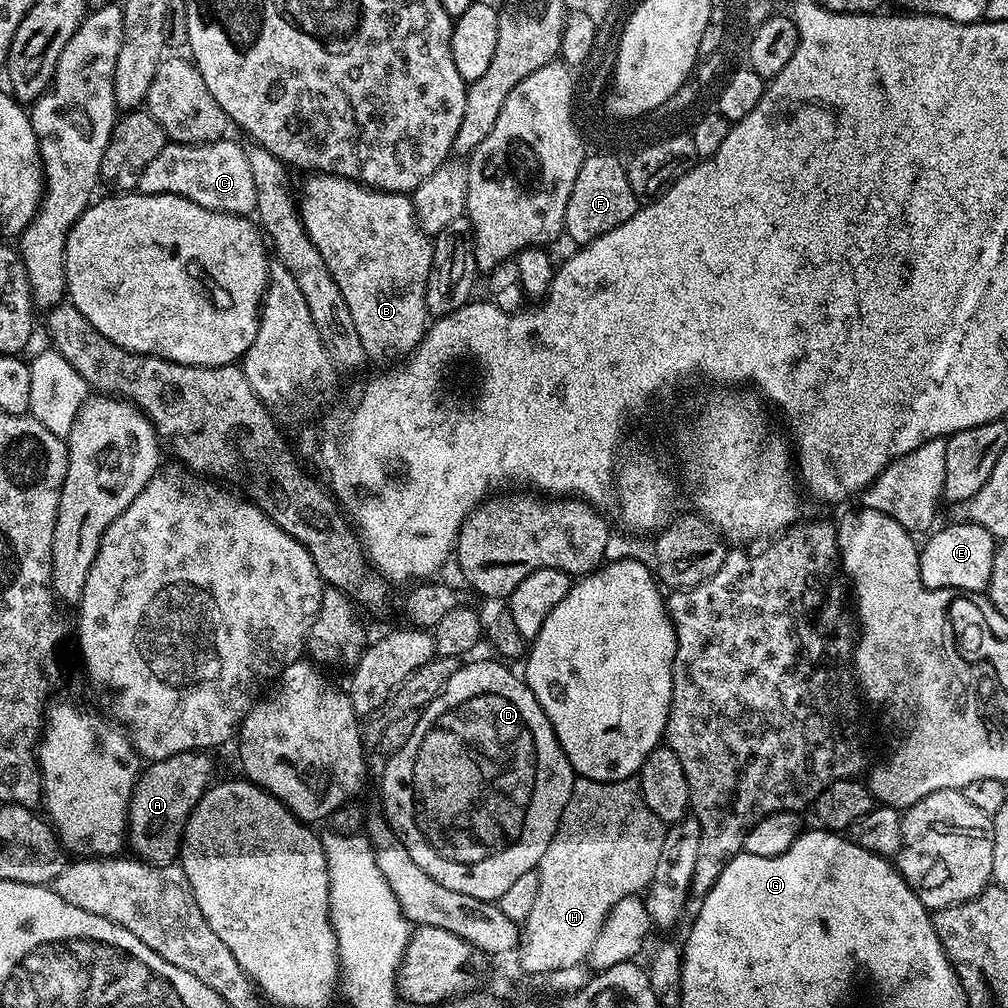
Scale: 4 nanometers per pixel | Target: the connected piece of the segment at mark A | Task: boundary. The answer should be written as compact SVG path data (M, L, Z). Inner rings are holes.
M193 750L179 752L165 760L153 760L148 769L139 773L136 786L132 790L132 801L128 803L128 826L126 844L133 848L135 855L146 864L175 864L180 855L180 841L184 838L184 827L194 810L194 806L210 787L212 760L207 751Z

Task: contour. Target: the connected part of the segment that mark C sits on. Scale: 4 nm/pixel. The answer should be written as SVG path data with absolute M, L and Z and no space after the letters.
M232 138L215 140L209 144L178 144L165 143L162 154L146 166L140 175L139 191L146 196L158 194L174 194L186 198L203 208L209 208L215 212L228 212L231 216L248 216L256 211L256 194L254 177L251 174L250 162L243 147L236 145Z

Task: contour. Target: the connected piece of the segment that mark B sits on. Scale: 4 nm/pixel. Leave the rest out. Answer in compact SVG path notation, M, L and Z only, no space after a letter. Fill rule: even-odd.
M312 174L308 181L304 184L304 193L299 194L298 196L298 207L300 213L300 220L304 224L305 232L309 236L310 242L314 244L314 246L318 250L318 254L322 256L325 262L325 266L328 268L329 274L332 276L334 282L337 283L338 290L341 291L342 298L344 299L344 304L346 309L350 312L350 318L353 319L353 324L355 330L358 332L358 336L361 339L361 344L365 348L367 355L369 357L373 356L400 356L396 358L404 358L409 354L416 351L416 348L422 342L422 338L424 337L426 329L430 324L430 317L428 311L426 310L426 282L428 281L428 275L430 274L430 266L432 265L432 249L434 247L433 241L429 239L429 237L424 235L424 232L420 229L420 224L416 220L416 209L412 207L411 199L407 195L401 194L399 192L381 192L374 188L365 188L364 185L356 183L354 180L343 180L340 176L326 176L323 174Z

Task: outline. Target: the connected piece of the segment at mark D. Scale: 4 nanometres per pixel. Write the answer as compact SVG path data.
M496 658L491 659L476 660L473 664L461 663L457 667L455 674L446 682L445 688L417 715L414 734L410 734L406 746L387 757L384 781L380 784L380 792L384 795L382 815L391 826L393 834L402 842L402 846L406 846L410 858L414 858L414 862L418 862L418 866L422 866L422 870L426 870L426 874L434 878L434 882L446 886L446 890L468 894L470 898L485 902L499 901L506 894L506 890L510 890L510 886L514 886L514 882L522 878L522 874L533 871L539 865L542 854L546 854L546 846L550 846L550 838L554 838L558 830L562 810L566 810L566 802L570 802L574 782L578 779L562 746L556 740L552 723L546 718L542 706L534 698L527 683L517 673L516 677L508 669L511 667L507 663Z

